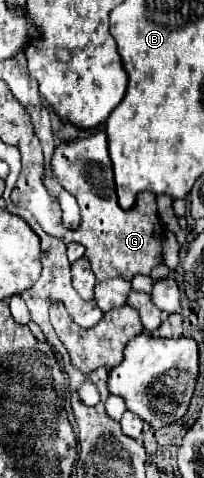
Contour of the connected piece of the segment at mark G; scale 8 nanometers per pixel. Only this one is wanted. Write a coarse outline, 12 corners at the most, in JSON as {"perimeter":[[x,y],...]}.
{"perimeter":[[97,130],[55,148],[51,168],[77,198],[97,280],[163,264],[157,196],[119,208]]}

